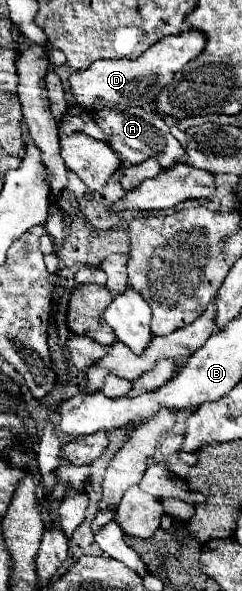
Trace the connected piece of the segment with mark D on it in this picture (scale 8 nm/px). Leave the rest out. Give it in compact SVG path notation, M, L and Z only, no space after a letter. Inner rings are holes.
M189 29L179 35L163 37L155 45L151 45L139 59L99 59L89 69L73 73L69 77L71 93L75 95L75 103L85 107L87 111L93 111L95 99L103 99L105 105L119 103L125 107L151 107L151 103L157 99L159 91L167 85L165 75L175 75L181 71L191 59L195 59L203 45L207 43L207 37L199 29Z

